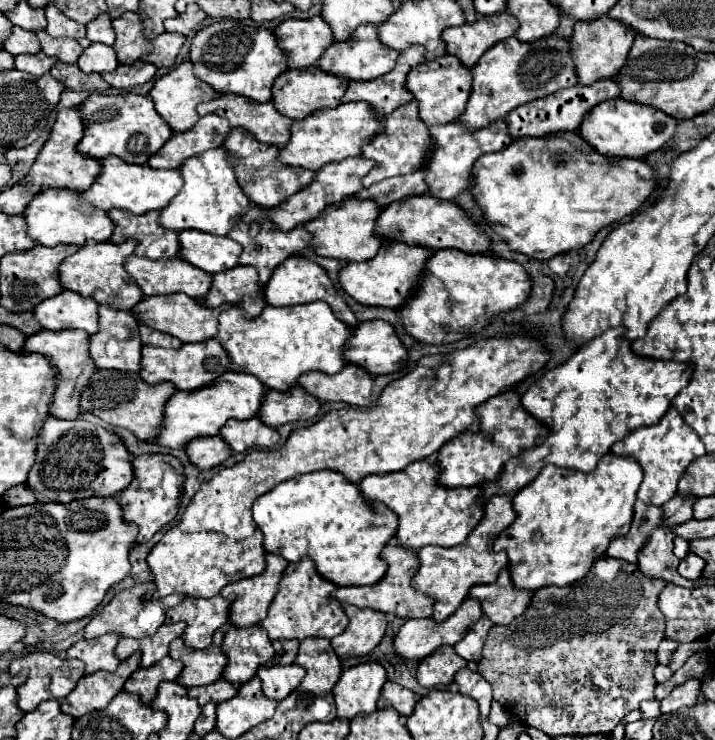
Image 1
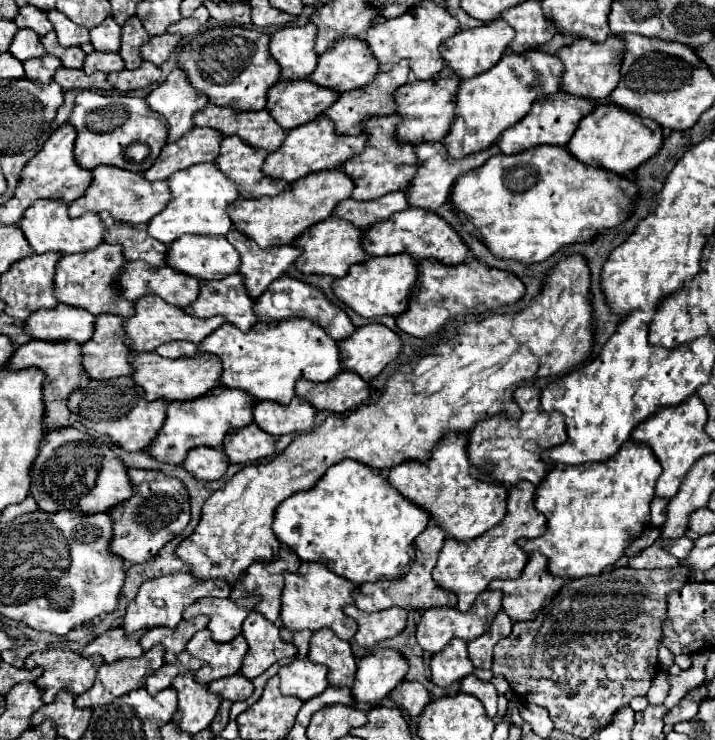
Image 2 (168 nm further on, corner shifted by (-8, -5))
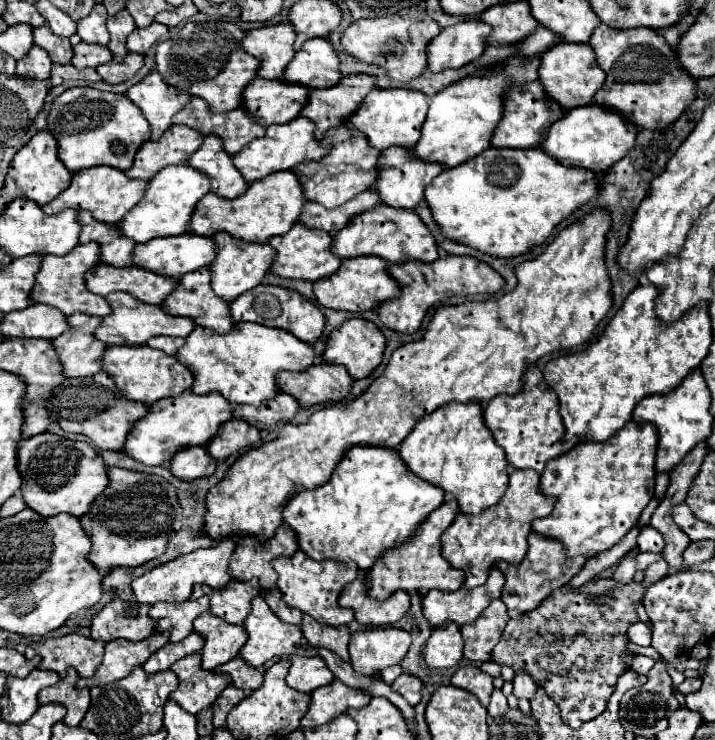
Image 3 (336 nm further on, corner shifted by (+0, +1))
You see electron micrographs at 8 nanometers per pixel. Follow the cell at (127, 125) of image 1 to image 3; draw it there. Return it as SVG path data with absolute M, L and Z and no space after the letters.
M68 88L50 106L48 132L56 138L58 158L70 172L92 166L128 170L138 148L150 136L150 124L124 94L112 94L96 88Z

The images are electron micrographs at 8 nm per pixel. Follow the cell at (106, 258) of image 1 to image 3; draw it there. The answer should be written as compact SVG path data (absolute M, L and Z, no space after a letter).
M96 242L78 244L78 246L74 246L74 250L68 256L46 254L40 262L40 272L36 274L36 286L32 288L32 302L54 306L64 316L72 316L74 312L84 312L88 316L98 316L98 318L108 316L108 312L112 312L108 302L102 296L88 292L86 284L84 284L84 274L92 266L96 266L98 258L100 258L100 246Z

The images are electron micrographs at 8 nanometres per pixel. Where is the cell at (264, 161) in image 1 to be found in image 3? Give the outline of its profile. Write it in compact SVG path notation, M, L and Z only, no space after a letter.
M204 136L204 144L190 156L188 164L208 176L212 194L220 198L236 198L248 188L242 174L232 166L232 158L222 150L222 140L218 136Z

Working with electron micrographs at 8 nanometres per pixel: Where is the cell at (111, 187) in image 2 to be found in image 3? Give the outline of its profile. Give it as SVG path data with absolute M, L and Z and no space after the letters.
M96 166L88 170L80 170L72 174L72 184L56 196L52 202L42 206L44 214L58 214L62 210L88 210L92 216L104 224L118 224L130 210L132 206L138 204L138 200L146 192L146 182L144 180L130 180L122 170L110 168L110 166Z

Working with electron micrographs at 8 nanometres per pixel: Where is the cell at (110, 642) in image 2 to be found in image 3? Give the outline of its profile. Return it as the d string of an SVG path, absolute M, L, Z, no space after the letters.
M112 600L100 610L92 620L90 636L94 640L144 640L154 634L156 620L148 616L150 606L140 602L126 602L126 600Z

